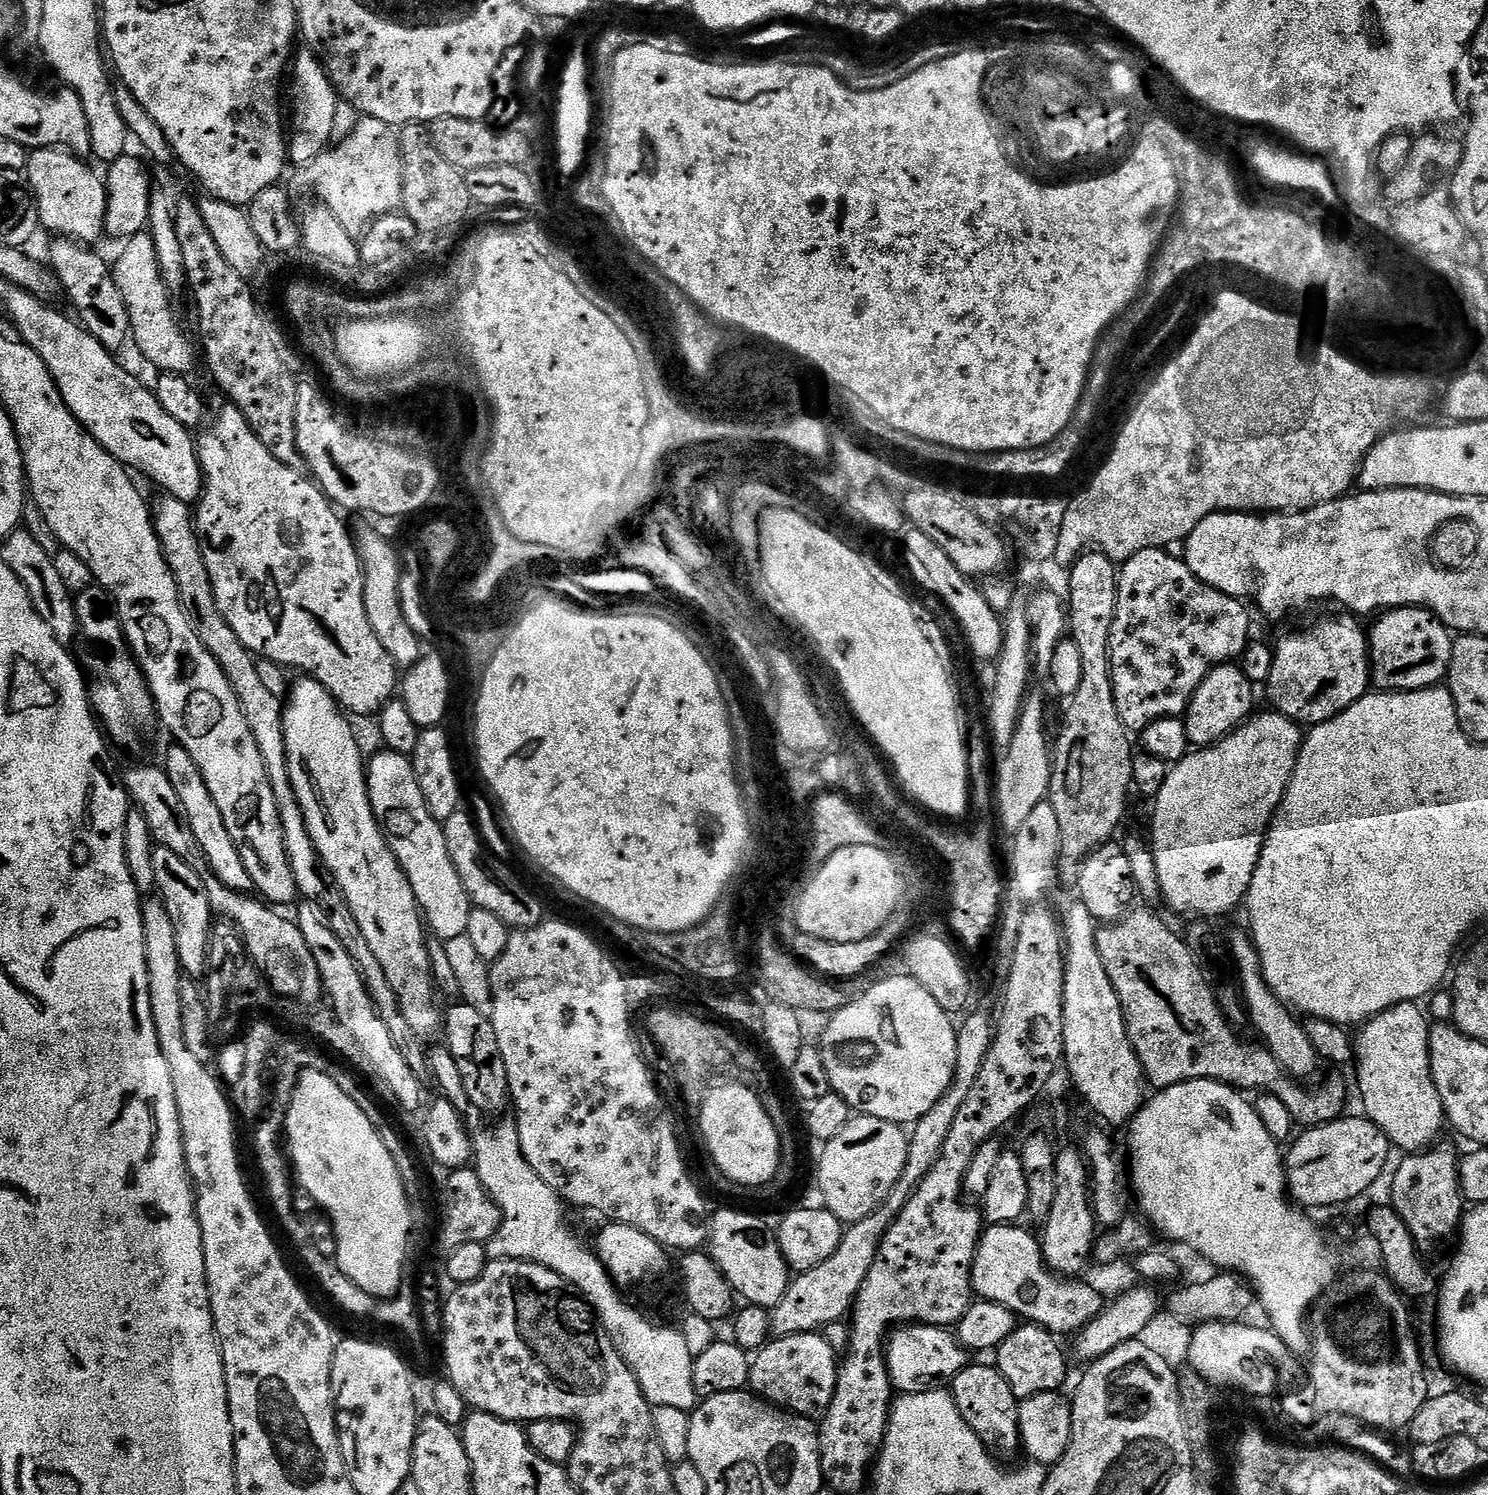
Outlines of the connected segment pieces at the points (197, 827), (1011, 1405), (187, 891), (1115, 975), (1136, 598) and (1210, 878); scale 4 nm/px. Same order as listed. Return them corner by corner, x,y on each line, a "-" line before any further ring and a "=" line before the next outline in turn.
172,742
172,745
164,752
162,767
166,778
170,778
170,783
174,786
174,794
178,794
179,815
187,824
192,837
195,838
196,845
200,847
200,852
205,858
211,875
218,877
226,887
236,892
251,893
253,887
250,874
242,862
240,851
230,838
230,830
226,830
222,822
222,814
218,814
218,806
214,798
210,798
210,790
206,790
202,770
198,770
194,758
190,758
190,754
180,743
=
972,1364
960,1369
950,1380
950,1391
956,1408
962,1414
964,1421
978,1434
984,1447
997,1458
1012,1456
1020,1448
1020,1431
1016,1409
1018,1397
1010,1390
1006,1378
999,1368
984,1364
=
153,847
152,869
154,870
154,888
158,898
164,903
166,914
170,914
170,922
174,926
174,942
180,967
185,973
192,976
203,977
208,962
207,934
214,923
212,907
208,905
205,896
202,876
197,869
190,867
174,850
=
1136,908
1125,911
1119,918
1105,923
1103,926
1097,927
1096,930
1096,949
1102,960
1102,966
1106,970
1106,974
1114,990
1116,991
1118,1002
1120,1003
1120,1010
1124,1015
1124,1029
1128,1032
1128,1041
1132,1044
1132,1049
1136,1051
1136,1057
1140,1059
1140,1067
1143,1075
1153,1084
1153,1089
1159,1090
1162,1088
1169,1088
1175,1084
1180,1083
1181,1080
1219,1080
1221,1084
1227,1084
1237,1090
1245,1090
1244,1088
1256,1088
1261,1093
1268,1093
1273,1098
1282,1102
1283,1106
1286,1106
1286,1110
1292,1116
1293,1121
1297,1125
1304,1128
1314,1128
1317,1124
1329,1124
1332,1120
1339,1120
1342,1116
1340,1112
1340,1099
1343,1098
1344,1092
1336,1084
1320,1084
1317,1088
1307,1088
1306,1085
1300,1084
1301,1082
1295,1076
1289,1076
1287,1072
1281,1068
1280,1063
1274,1058
1274,1054
1268,1051
1267,1048
1261,1046
1259,1043
1247,1044
1246,1041
1240,1040
1240,1036
1235,1027
1229,1023
1227,1017
1224,1016
1223,1010
1219,1008
1218,1003
1215,1002
1214,994
1212,993
1212,987
1208,984
1208,976
1206,972
1203,972
1199,968
1198,958
1190,952
1190,950
1184,945
1183,939
1179,935
1176,936
1155,916
1152,912
1147,912
1144,908
=
1160,546
1137,548
1119,565
1116,574
1116,605
1110,622
1108,661
1114,706
1118,706
1118,714
1129,730
1143,729
1149,721
1162,716
1179,717
1187,707
1190,690
1204,679
1209,668
1239,658
1250,640
1248,612
1237,597
1203,584
1179,555
1171,556
1156,547
=
1267,710
1268,712
1260,712
1257,711
1255,714
1252,714
1248,716
1246,720
1244,720
1243,723
1240,723
1237,725
1236,728
1233,728
1230,732
1220,737
1219,740
1217,740
1215,743
1212,743
1210,745
1201,747
1199,750
1192,750
1189,751
1187,754
1180,757
1179,760
1175,761
1165,771
1164,774
1164,781
1160,783
1160,788
1156,791
1155,797
1154,797
1154,803
1156,805
1152,808
1152,840
1150,836
1150,847
1152,850
1152,857
1154,858
1154,866
1158,870
1158,882
1160,883
1160,894
1163,900
1163,903
1168,903
1170,907
1173,908
1176,912
1192,912
1188,914
1195,914
1197,917
1200,918
1213,918
1212,916
1224,916
1227,914
1228,911
1231,910
1231,908
1236,908
1239,906
1241,907
1242,901
1245,899
1247,890
1248,890
1248,883
1250,882
1250,878
1252,877
1252,871
1254,870
1254,866
1258,862
1258,858
1260,857
1260,846
1264,838
1264,833
1274,815
1274,796
1272,800
1272,780
1276,780
1280,776
1280,772
1287,773
1289,769
1291,769
1295,758
1296,753
1298,751
1298,736
1296,740
1296,728
1297,725
1293,723
1293,721
1289,720
1287,716
1282,715
1280,712
1277,712
1275,710

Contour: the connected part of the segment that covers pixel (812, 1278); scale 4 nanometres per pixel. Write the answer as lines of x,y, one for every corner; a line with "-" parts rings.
960,1076
959,1080
952,1080
950,1087
935,1104
920,1116
919,1120
915,1123
915,1130
910,1134
908,1145
908,1156
904,1164
904,1169
900,1173
899,1179
889,1189
889,1194
886,1202
882,1207
879,1206
873,1209
870,1213
863,1215
860,1219
853,1221
841,1235
841,1239
836,1246
836,1249
823,1260
820,1264
814,1268
809,1269
806,1272
795,1275
790,1281
787,1289
785,1289
783,1295
780,1296
779,1301
772,1306
769,1311
769,1321
771,1327
775,1330
780,1330
779,1333
791,1334
793,1332
808,1332
819,1329
818,1326
828,1324
836,1321
844,1311
849,1309
851,1302
855,1299
855,1294
861,1286
861,1282
865,1280
866,1274
869,1272
869,1268
872,1265
873,1258
876,1256
876,1248
879,1244
879,1239
883,1236
885,1230
891,1224
893,1218
901,1211
905,1202
911,1196
912,1190
920,1183
921,1178
928,1173
933,1161
939,1155
941,1148
945,1141
949,1139
950,1131
953,1129
952,1122
958,1106
962,1104
964,1098
964,1091
968,1082
964,1076

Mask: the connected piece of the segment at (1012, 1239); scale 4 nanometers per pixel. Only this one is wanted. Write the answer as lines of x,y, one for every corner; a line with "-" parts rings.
1015,1223
985,1227
972,1259
972,1290
979,1299
1006,1306
1021,1321
1039,1324
1053,1334
1084,1327
1102,1310
1102,1297
1083,1279
1065,1278
1052,1271
1041,1252
1040,1241

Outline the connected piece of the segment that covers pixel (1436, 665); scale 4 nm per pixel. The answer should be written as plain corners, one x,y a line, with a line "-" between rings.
1396,606
1383,614
1385,616
1381,620
1374,621
1372,629
1367,629
1366,632
1370,676
1375,687
1380,690
1413,692
1418,688
1439,685
1448,674
1453,633
1434,613
1423,606

